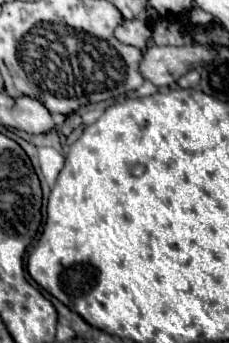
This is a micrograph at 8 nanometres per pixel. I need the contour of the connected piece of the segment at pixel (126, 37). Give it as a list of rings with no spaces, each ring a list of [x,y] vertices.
[[[140,19],[122,21],[122,25],[118,25],[118,29],[114,31],[114,37],[124,45],[132,45],[144,50],[152,37],[152,27],[148,21],[140,21]]]

